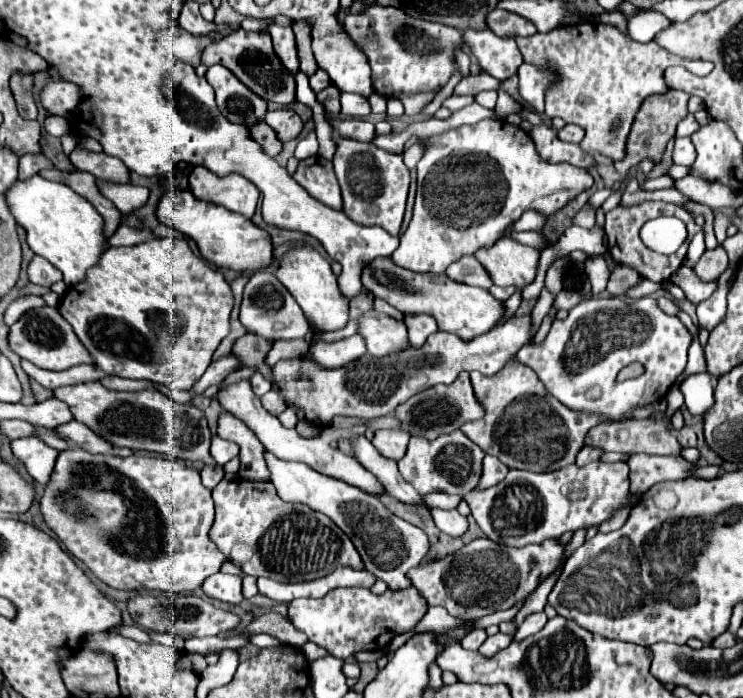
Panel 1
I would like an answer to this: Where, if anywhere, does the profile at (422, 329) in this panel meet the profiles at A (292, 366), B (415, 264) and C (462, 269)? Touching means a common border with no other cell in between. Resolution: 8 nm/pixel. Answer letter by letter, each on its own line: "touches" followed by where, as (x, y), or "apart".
A: touches (425, 339)
B: apart
C: apart

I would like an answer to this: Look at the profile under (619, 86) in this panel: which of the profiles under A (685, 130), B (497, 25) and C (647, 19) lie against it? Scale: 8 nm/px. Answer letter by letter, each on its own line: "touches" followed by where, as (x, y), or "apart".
A: apart
B: touches (525, 36)
C: touches (638, 40)

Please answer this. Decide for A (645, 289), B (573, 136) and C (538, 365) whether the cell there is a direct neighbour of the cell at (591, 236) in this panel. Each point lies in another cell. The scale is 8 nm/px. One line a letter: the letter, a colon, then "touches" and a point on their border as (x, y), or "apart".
A: apart
B: apart
C: apart

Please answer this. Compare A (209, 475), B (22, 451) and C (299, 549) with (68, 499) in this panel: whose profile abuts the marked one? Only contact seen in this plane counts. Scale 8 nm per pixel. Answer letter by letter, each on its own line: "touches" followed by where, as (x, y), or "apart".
A: touches (202, 482)
B: touches (53, 469)
C: touches (211, 527)

